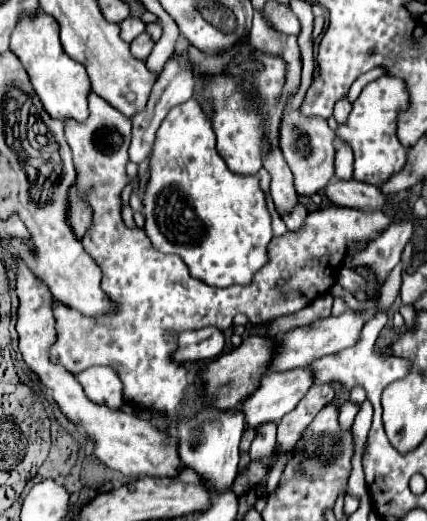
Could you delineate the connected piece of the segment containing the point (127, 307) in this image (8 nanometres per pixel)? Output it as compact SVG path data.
M90 92L88 106L90 106L90 116L88 116L86 122L74 124L74 120L66 120L66 142L68 142L68 146L70 146L70 150L72 150L72 160L74 160L74 168L76 168L76 186L78 186L78 194L80 194L82 200L92 208L92 226L90 226L90 228L86 230L86 234L82 236L82 246L84 246L84 250L94 258L94 262L100 266L100 270L102 270L102 284L100 284L100 286L102 286L102 290L106 292L108 300L110 300L112 304L116 304L116 310L110 312L110 314L106 314L106 316L100 316L100 318L90 318L90 316L80 314L78 310L74 310L74 308L70 308L70 306L66 306L66 304L54 300L54 302L52 302L52 310L54 310L54 318L56 318L58 336L56 336L54 346L50 348L50 360L52 360L54 364L64 366L64 368L66 368L68 372L72 372L72 374L78 374L78 372L82 372L82 370L86 370L86 368L90 368L90 366L112 366L114 370L118 370L118 374L120 374L120 378L122 378L122 384L124 384L124 400L132 402L132 406L136 406L136 408L138 408L138 406L150 406L150 408L154 408L154 412L160 414L160 426L162 426L164 430L168 430L168 426L170 426L172 420L174 420L174 412L178 410L178 404L180 404L180 400L182 400L182 396L184 396L184 390L186 390L186 386L188 386L186 366L172 360L172 354L174 354L176 348L178 348L176 334L186 332L186 330L200 330L200 328L206 328L206 326L216 326L216 328L226 330L228 326L232 326L232 318L234 318L238 312L244 312L252 324L262 324L262 322L266 322L266 320L272 320L272 318L278 318L278 316L284 316L284 314L298 312L300 308L312 304L318 296L328 294L330 288L336 284L336 280L338 280L338 270L344 266L344 258L348 256L348 242L354 242L354 240L374 240L374 238L390 224L390 218L388 218L384 212L380 212L380 210L338 208L338 206L334 206L334 204L322 206L322 208L318 208L318 210L314 210L314 212L310 212L310 214L306 216L304 226L302 226L300 230L296 230L296 232L290 232L290 230L288 230L288 232L282 234L280 238L272 238L272 240L270 240L270 244L268 244L268 262L254 274L254 278L252 278L250 284L246 284L246 286L230 286L230 288L214 288L214 286L208 286L206 282L194 278L194 276L190 274L188 266L186 266L178 256L154 252L154 248L150 248L150 242L146 240L146 234L144 234L142 228L138 228L138 226L136 226L136 228L128 228L128 226L122 222L122 216L120 216L120 194L122 194L124 186L128 184L128 176L126 176L126 162L128 162L128 156L126 156L126 152L128 152L128 146L130 146L130 118L126 118L120 110L116 110L114 106L110 106L106 100L102 100L102 98L100 98L98 94L94 94L94 92Z

